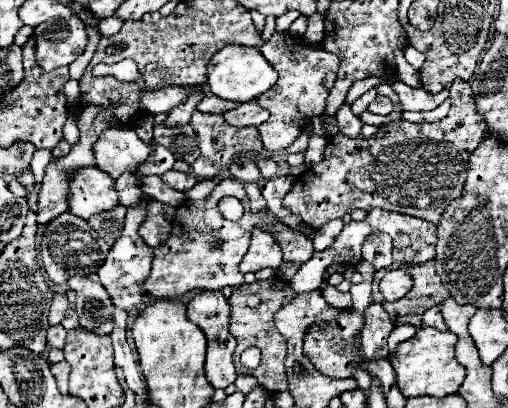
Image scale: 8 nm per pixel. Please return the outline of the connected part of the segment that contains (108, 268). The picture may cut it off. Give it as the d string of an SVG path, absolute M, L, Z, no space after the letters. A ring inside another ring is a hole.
M144 198L136 208L128 208L126 226L108 252L106 262L100 266L100 270L96 274L88 276L91 280L100 282L108 290L112 302L122 310L136 308L146 298L142 284L148 278L148 274L144 274L144 272L150 272L148 268L150 268L150 262L153 260L153 249L138 236L138 226L142 224L142 220L146 216L146 206L148 206L148 198Z

